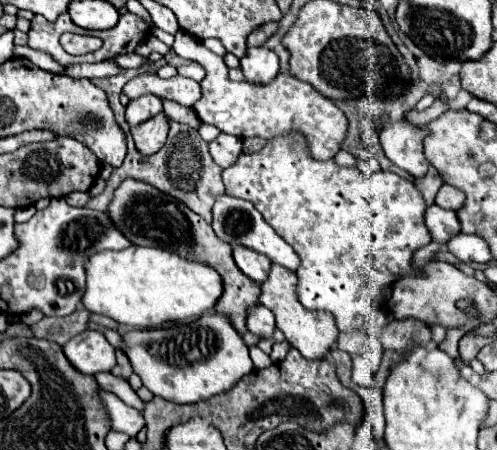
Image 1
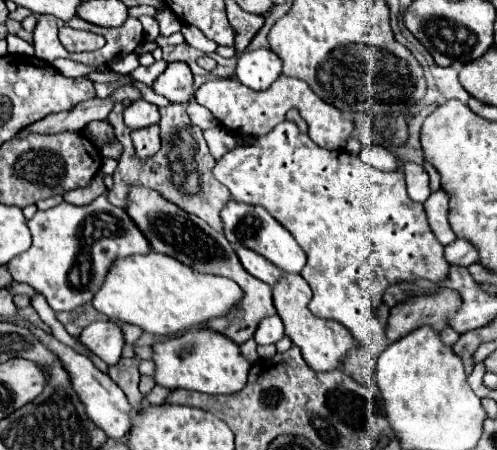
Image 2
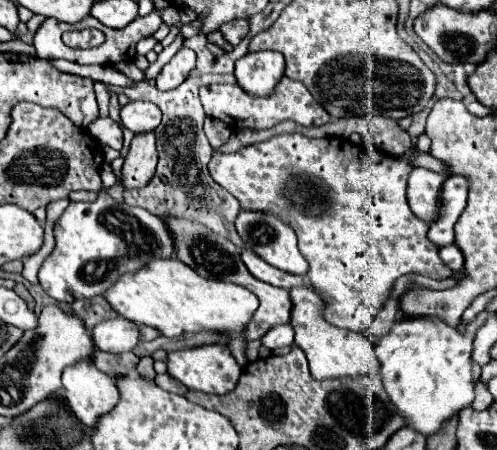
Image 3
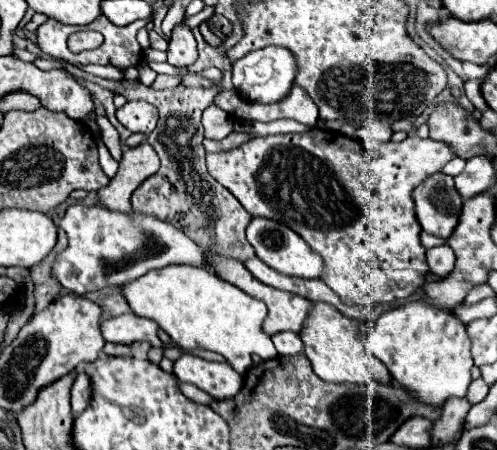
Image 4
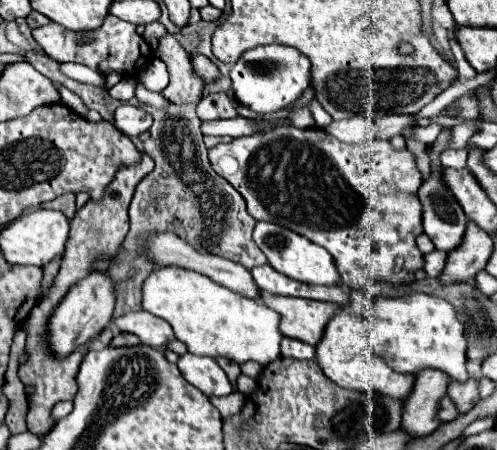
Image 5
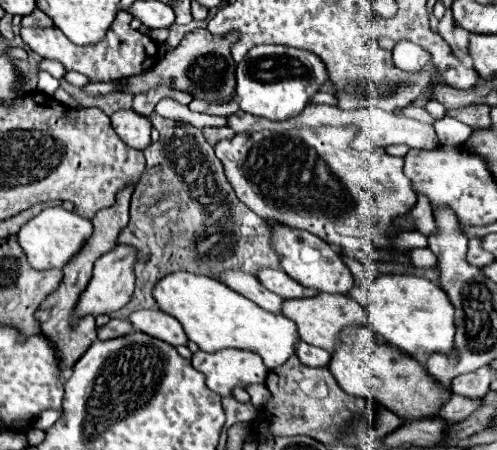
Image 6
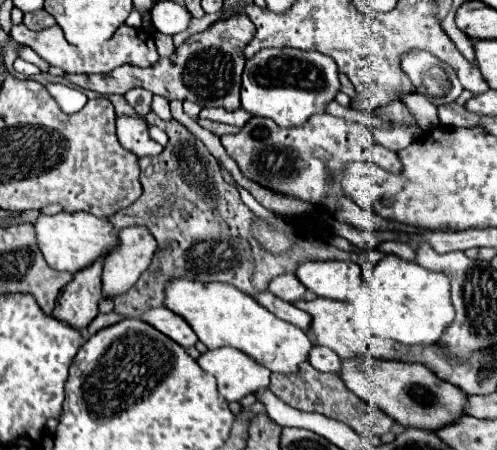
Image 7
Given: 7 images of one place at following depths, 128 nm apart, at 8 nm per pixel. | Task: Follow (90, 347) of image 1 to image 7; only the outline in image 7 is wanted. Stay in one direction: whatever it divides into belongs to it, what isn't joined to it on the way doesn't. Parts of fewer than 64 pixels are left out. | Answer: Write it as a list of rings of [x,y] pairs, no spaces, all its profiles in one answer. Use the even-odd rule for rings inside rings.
[[[164,306],[162,308],[152,308],[152,310],[144,312],[142,320],[152,324],[162,334],[170,336],[174,342],[178,342],[184,348],[190,348],[190,346],[194,346],[198,342],[198,336],[190,328],[190,324],[182,316],[174,314],[172,310],[168,310]]]

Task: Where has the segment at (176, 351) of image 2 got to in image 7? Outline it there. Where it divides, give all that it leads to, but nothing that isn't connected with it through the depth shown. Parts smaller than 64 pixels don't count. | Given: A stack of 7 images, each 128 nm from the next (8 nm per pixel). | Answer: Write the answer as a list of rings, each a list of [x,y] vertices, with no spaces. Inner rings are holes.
[[[224,346],[208,350],[198,358],[202,370],[212,374],[218,382],[218,392],[228,402],[240,402],[246,394],[254,394],[260,388],[268,388],[270,370],[260,366],[244,352]]]

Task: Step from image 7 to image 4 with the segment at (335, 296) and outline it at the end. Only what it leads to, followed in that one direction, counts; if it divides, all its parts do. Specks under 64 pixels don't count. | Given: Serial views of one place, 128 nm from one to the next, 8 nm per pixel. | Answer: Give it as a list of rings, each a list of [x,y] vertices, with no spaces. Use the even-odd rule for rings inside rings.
[[[252,218],[252,222],[246,228],[248,242],[254,246],[256,256],[266,262],[270,268],[280,270],[286,276],[298,276],[298,278],[320,278],[324,272],[324,262],[320,260],[320,254],[314,254],[312,248],[288,226],[268,220],[268,218]]]

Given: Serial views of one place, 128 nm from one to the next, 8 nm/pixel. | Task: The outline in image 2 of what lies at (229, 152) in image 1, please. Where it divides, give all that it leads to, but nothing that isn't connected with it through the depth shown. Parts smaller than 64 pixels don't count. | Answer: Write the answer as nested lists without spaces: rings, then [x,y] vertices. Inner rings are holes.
[[[214,126],[214,128],[204,130],[204,138],[206,138],[206,142],[208,142],[210,154],[212,154],[216,160],[236,146],[234,134],[228,132],[224,126]]]

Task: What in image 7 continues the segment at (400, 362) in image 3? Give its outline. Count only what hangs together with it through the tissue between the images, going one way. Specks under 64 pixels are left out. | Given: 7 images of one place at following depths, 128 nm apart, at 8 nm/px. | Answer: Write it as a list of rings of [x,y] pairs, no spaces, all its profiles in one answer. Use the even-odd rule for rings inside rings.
[[[386,254],[368,280],[370,300],[370,330],[380,338],[392,338],[402,344],[434,344],[444,328],[454,318],[450,302],[450,284],[442,272],[426,270],[424,266]]]

